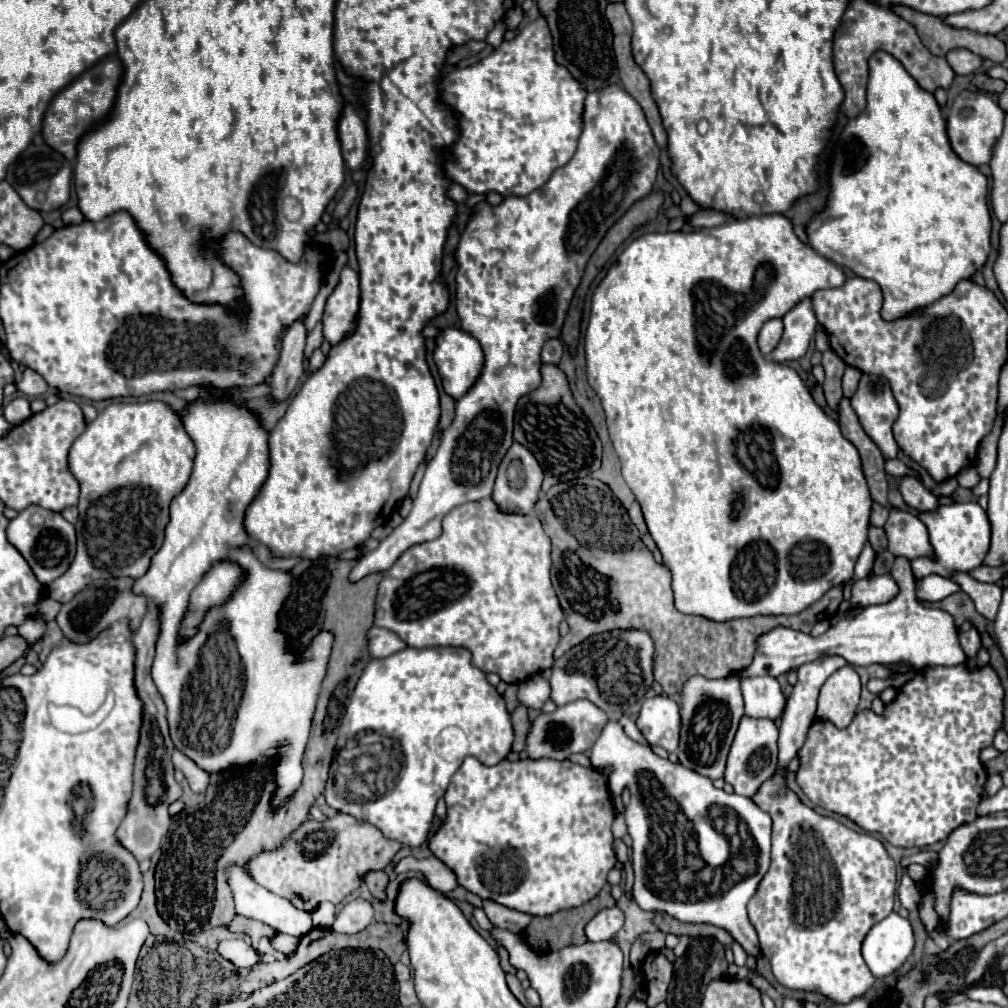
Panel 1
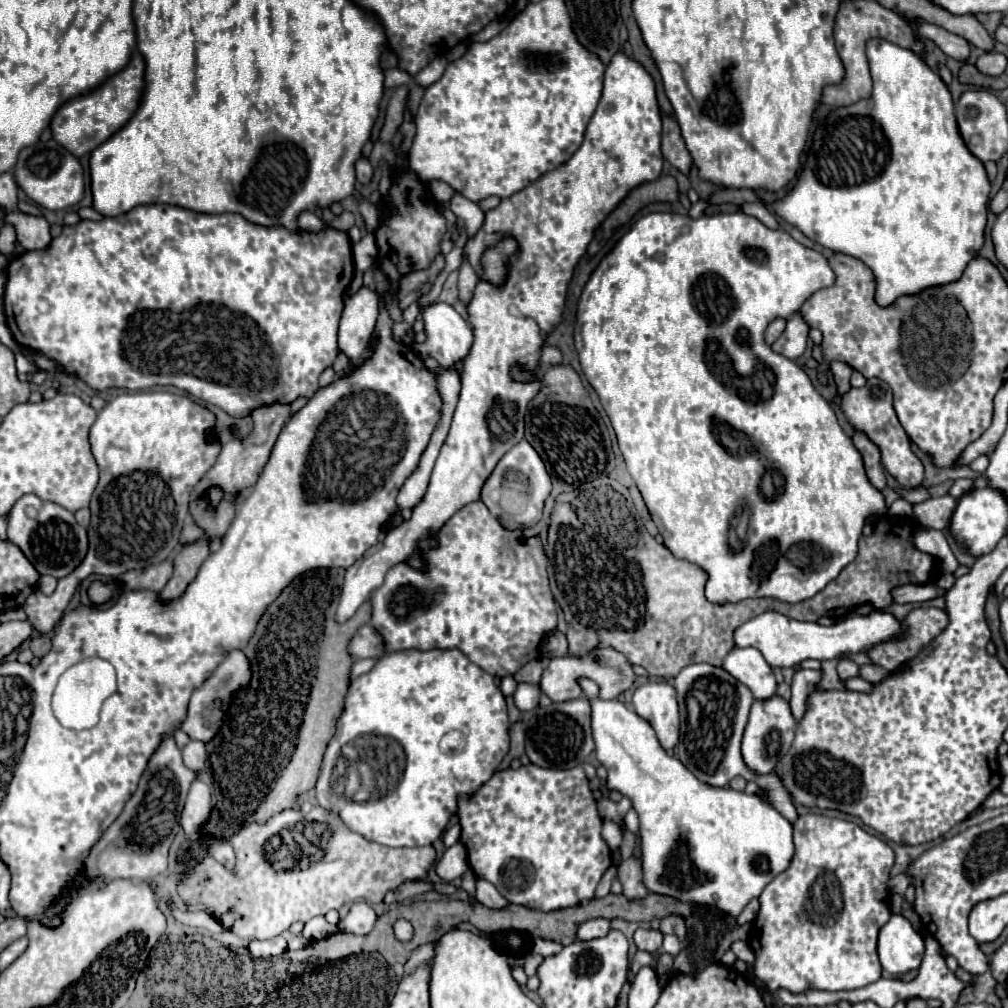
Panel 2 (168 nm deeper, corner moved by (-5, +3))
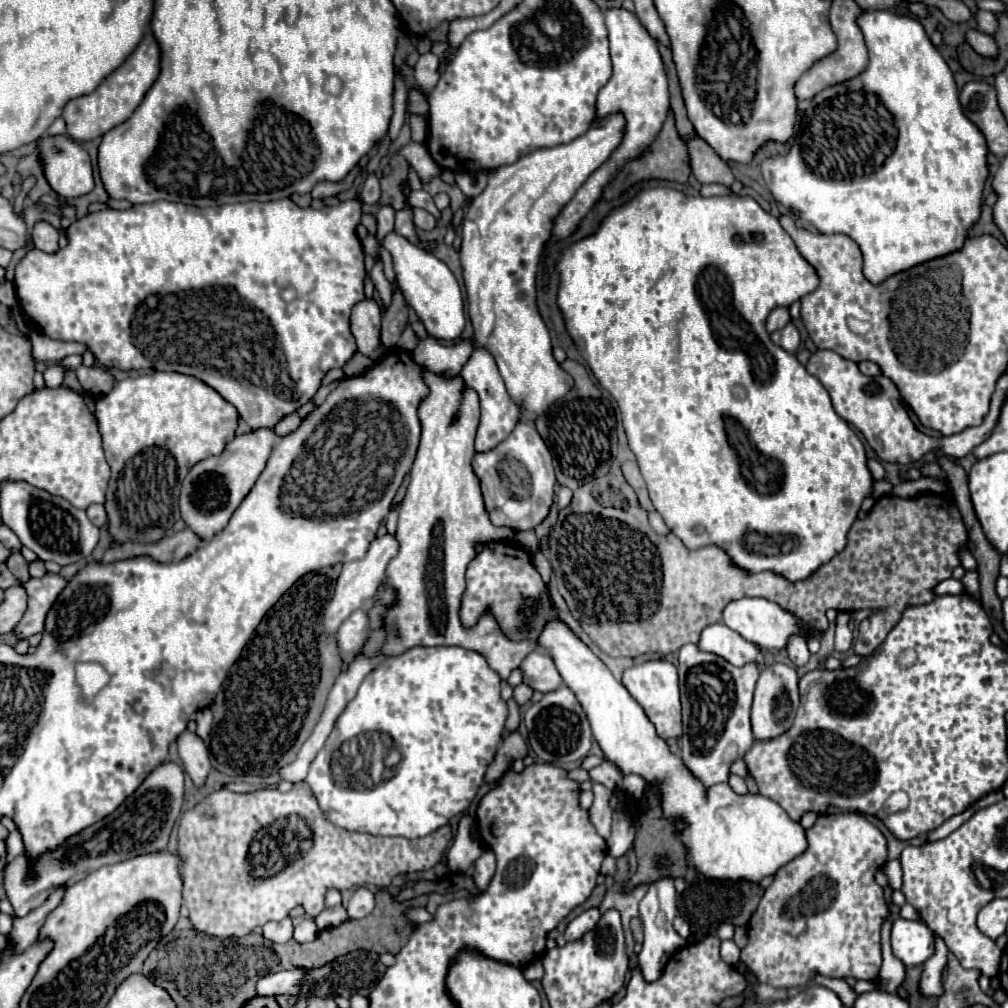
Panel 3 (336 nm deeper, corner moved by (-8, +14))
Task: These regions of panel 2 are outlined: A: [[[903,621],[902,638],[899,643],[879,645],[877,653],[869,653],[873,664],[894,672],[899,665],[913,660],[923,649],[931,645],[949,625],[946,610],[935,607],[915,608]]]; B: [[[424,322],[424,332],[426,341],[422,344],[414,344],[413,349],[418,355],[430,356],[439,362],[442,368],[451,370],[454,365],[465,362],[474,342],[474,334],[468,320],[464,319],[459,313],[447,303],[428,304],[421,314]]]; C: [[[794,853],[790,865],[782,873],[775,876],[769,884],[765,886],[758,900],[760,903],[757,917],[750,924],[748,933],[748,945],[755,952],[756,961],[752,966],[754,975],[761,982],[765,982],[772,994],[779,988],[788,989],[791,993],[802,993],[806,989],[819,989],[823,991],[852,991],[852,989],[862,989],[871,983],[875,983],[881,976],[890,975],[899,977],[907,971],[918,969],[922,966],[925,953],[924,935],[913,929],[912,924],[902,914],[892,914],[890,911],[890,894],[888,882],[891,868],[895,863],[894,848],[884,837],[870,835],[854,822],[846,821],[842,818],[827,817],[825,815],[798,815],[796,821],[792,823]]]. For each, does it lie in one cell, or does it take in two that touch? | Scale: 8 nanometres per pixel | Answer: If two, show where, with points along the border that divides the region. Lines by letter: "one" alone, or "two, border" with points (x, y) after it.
A: one
B: one
C: two, border (892, 914), (878, 930), (876, 940), (877, 958), (885, 974)

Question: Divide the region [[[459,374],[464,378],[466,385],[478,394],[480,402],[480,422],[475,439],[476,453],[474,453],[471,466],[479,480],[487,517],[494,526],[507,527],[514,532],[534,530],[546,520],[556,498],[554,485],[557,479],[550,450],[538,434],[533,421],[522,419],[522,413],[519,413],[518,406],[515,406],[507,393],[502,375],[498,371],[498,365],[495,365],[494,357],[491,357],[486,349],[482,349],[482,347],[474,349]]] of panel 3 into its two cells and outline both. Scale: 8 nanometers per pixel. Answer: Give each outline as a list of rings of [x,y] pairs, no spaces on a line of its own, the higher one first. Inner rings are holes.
[[[482,347],[474,349],[473,354],[459,374],[464,378],[466,385],[474,389],[479,397],[481,413],[476,432],[475,450],[476,452],[492,450],[514,430],[516,423],[522,419],[522,413],[519,413],[518,406],[515,406],[514,402],[511,401],[502,375],[499,374],[498,365],[495,365],[494,357],[491,357],[486,349],[482,349]]]
[[[521,419],[512,432],[492,450],[474,453],[471,462],[474,474],[478,477],[487,517],[496,527],[507,527],[514,532],[534,530],[546,520],[550,507],[556,498],[554,485],[557,482],[550,450],[536,430],[533,421]]]

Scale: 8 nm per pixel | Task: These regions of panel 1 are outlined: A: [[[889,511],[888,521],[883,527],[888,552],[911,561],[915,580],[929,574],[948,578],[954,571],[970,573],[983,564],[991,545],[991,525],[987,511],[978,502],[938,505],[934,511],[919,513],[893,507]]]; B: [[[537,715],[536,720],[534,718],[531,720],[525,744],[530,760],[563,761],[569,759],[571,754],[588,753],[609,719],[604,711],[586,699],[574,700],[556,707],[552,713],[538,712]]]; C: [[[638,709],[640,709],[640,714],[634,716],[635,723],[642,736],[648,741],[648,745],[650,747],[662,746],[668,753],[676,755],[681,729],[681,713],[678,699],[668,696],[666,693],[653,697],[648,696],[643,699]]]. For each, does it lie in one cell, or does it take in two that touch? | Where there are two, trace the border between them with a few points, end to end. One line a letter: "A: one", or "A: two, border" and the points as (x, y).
A: two, border (917, 513), (916, 515), (927, 530), (934, 557), (923, 556), (910, 560)
B: one
C: one

